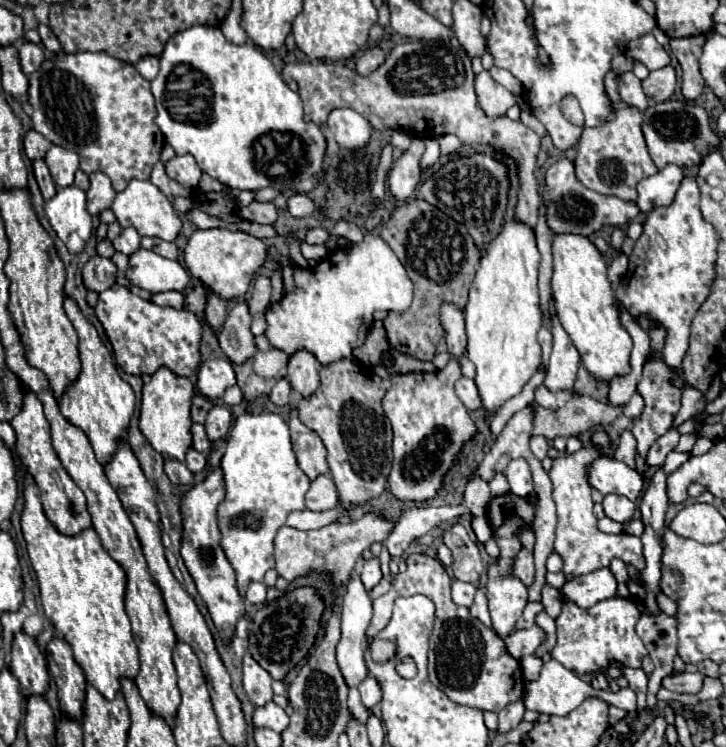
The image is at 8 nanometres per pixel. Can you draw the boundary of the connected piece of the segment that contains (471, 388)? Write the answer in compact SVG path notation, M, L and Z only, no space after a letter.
M460 378L456 382L456 394L458 398L462 400L462 404L468 408L468 410L478 410L482 408L482 400L480 400L480 394L478 394L478 388L476 388L476 382L470 380L470 378Z

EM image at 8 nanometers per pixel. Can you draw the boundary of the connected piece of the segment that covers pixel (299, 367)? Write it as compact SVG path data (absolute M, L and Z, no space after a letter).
M308 350L294 352L288 362L288 378L290 378L292 388L296 392L300 392L302 396L314 394L314 390L320 384L318 366L320 364L318 364L316 356L312 356L312 352L308 352Z

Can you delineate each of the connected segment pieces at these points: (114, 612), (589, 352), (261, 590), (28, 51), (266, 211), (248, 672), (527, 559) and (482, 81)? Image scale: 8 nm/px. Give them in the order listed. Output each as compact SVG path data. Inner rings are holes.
M24 470L24 510L20 522L24 524L24 540L26 550L32 562L32 568L36 570L38 586L40 586L40 600L44 606L46 616L52 620L56 632L70 644L76 662L86 674L86 682L92 684L104 698L114 700L116 692L120 690L120 678L136 678L138 674L138 648L132 640L130 632L130 620L124 610L124 592L126 592L126 574L122 566L108 556L104 550L98 534L92 528L86 528L78 532L76 536L60 534L52 522L46 518L40 502L40 490L32 476Z
M554 234L554 276L552 298L558 318L568 332L572 344L580 352L580 360L588 374L598 382L610 382L614 376L626 376L630 372L632 338L620 324L620 312L614 304L614 290L606 274L606 262L596 246L576 234Z
M252 582L246 590L246 600L250 604L264 604L266 602L266 586L262 582Z
M24 42L18 52L20 52L20 64L24 74L36 72L36 68L40 68L40 64L44 62L44 50L32 42Z
M252 202L248 208L240 208L238 214L248 220L248 222L258 222L258 224L274 224L278 218L278 212L272 202Z
M250 654L244 656L242 670L244 670L244 690L246 690L248 700L254 706L268 704L268 700L272 700L274 696L270 674Z
M522 548L516 556L514 556L514 568L512 574L522 580L526 586L530 586L534 582L534 558L532 552Z
M486 70L476 76L476 96L480 108L490 118L500 118L508 112L508 108L518 104L518 98L512 92L508 92L504 86L496 84Z

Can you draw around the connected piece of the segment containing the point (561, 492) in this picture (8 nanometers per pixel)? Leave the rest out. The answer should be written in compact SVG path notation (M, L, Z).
M586 446L578 450L572 456L556 458L550 470L552 480L552 498L556 502L558 510L558 528L556 528L556 542L554 552L562 558L566 574L566 580L578 578L578 574L588 574L598 568L608 566L614 558L624 560L626 564L632 564L638 572L644 568L644 556L642 556L642 542L638 536L630 534L604 534L596 526L592 526L592 498L590 498L590 486L586 480L588 464L600 456L600 450L596 446Z

